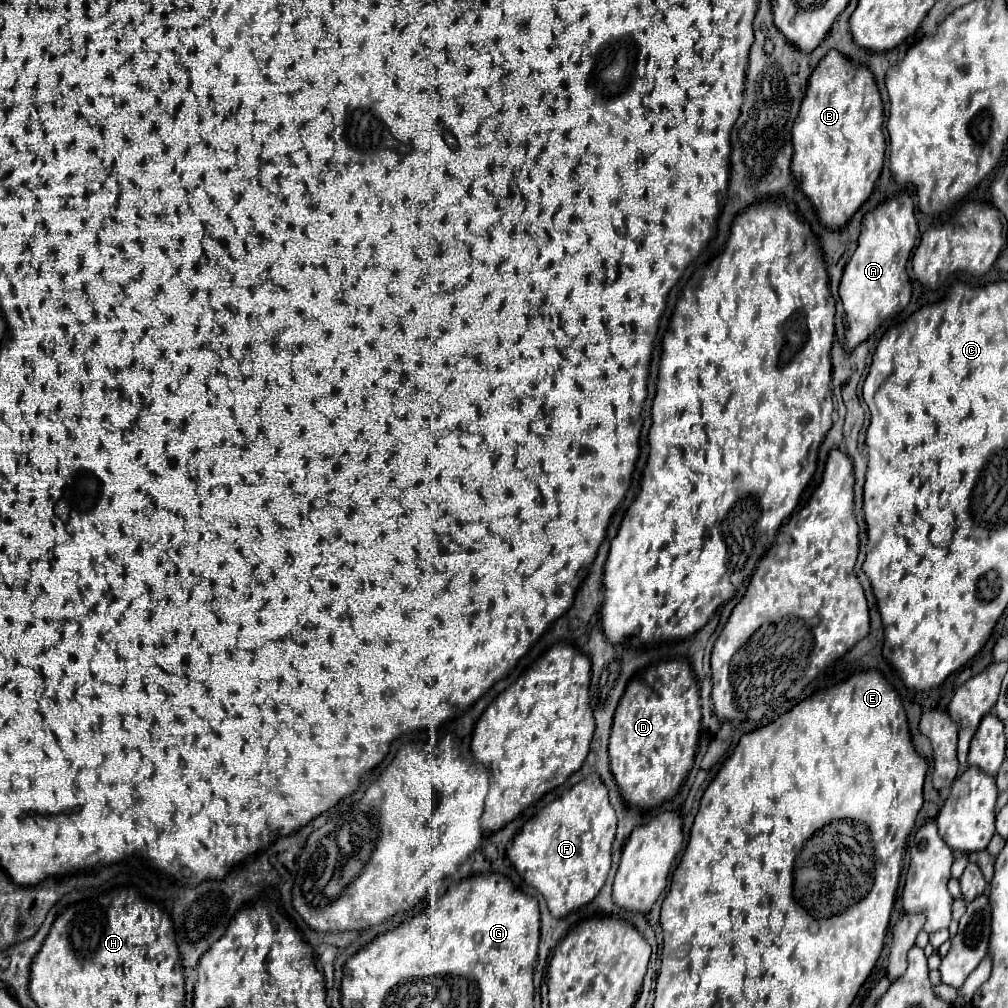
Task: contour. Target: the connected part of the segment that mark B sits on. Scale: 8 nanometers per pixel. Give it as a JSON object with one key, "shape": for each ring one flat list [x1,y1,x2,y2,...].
{"shape":[[830,50,814,68,792,126,792,176,828,230,842,230,870,198,884,166,882,100,872,72]]}

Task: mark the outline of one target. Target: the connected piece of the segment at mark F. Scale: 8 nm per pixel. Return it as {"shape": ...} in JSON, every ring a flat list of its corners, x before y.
{"shape":[[590,774,542,808,508,844,508,858,522,880,536,888,554,918,564,918,594,900,610,870,616,814,600,776]]}

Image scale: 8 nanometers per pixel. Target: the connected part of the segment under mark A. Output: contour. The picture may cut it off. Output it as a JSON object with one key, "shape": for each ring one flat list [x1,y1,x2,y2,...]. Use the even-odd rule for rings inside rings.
{"shape":[[900,194,892,200,886,200,864,216,858,248,848,260,840,282,840,298,848,324,844,342,846,354,852,352,858,344,866,342,886,318,908,306,912,284,906,274,906,262,910,258,910,250,914,248,916,234,918,224,914,218,914,202,910,194]]}

